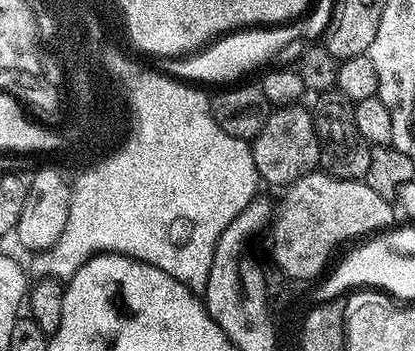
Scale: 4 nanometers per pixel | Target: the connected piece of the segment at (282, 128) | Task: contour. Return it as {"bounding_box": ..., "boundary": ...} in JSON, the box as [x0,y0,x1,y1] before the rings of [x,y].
{"bounding_box":[251,104,321,187],"boundary":[[[301,104],[275,108],[264,129],[251,142],[253,161],[259,178],[266,184],[287,187],[300,177],[309,175],[321,164],[319,139],[315,133],[313,114]]]}

